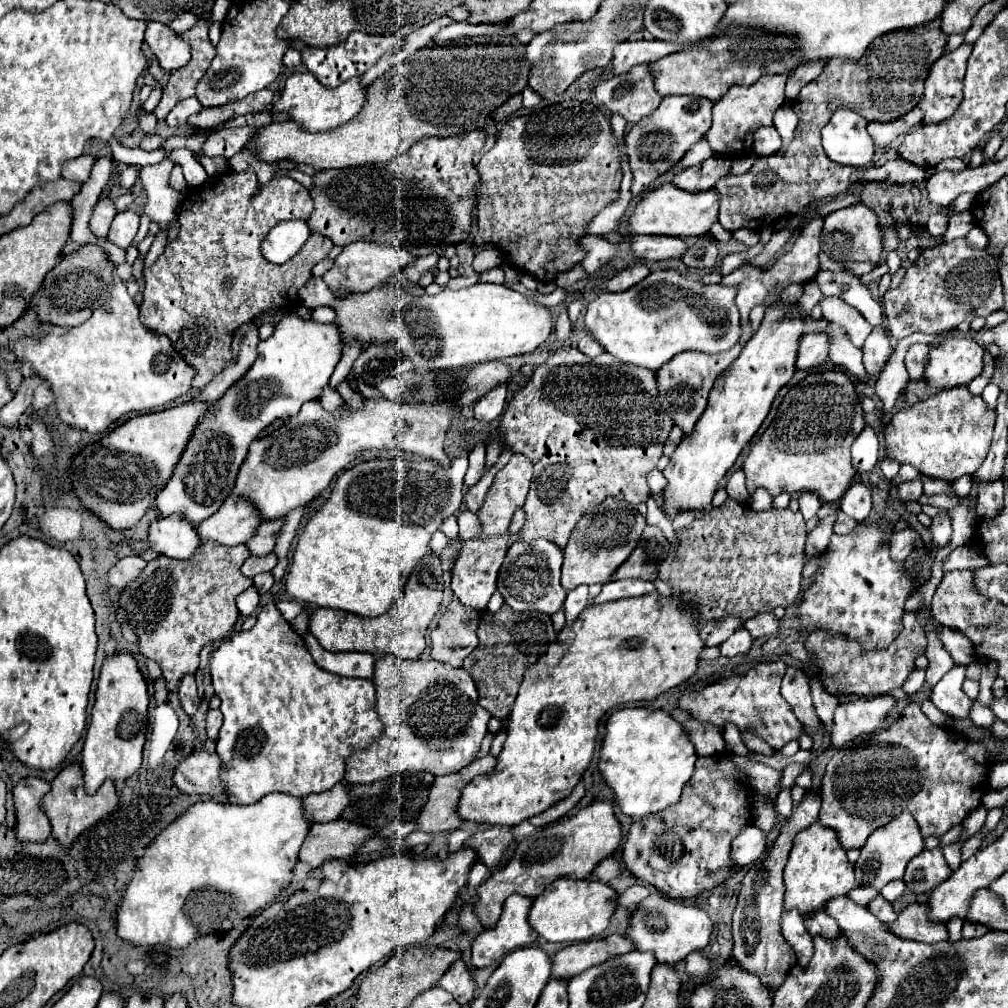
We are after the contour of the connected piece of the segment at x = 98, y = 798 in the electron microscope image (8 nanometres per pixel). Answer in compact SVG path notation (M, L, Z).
M71 763L67 767L61 769L61 773L53 779L51 783L51 791L43 797L43 811L47 813L51 827L53 827L53 835L55 839L59 839L59 843L69 849L73 839L79 837L85 829L89 829L93 823L97 823L101 817L109 815L119 803L117 797L117 787L113 781L105 781L93 795L89 795L83 787L83 771L79 763Z

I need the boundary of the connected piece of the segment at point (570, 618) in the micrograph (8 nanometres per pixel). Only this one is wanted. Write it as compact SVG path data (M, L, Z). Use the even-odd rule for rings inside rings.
M581 585L579 589L569 591L567 599L565 599L565 605L563 605L563 611L565 611L565 617L567 617L567 625L571 625L587 605L589 605L589 591L587 591L585 585Z

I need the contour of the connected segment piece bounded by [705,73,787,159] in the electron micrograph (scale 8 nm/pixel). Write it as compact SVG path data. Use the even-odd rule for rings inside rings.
M763 75L751 87L731 87L725 97L713 105L713 127L707 131L707 141L715 153L737 159L753 153L753 133L763 125L773 125L775 111L785 103L787 75Z

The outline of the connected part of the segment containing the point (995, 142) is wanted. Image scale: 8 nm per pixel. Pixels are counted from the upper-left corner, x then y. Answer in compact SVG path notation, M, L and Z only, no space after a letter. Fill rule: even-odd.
M995 133L993 139L989 139L987 145L985 145L985 149L983 149L983 163L995 161L995 153L997 153L999 147L1001 147L1001 133Z

